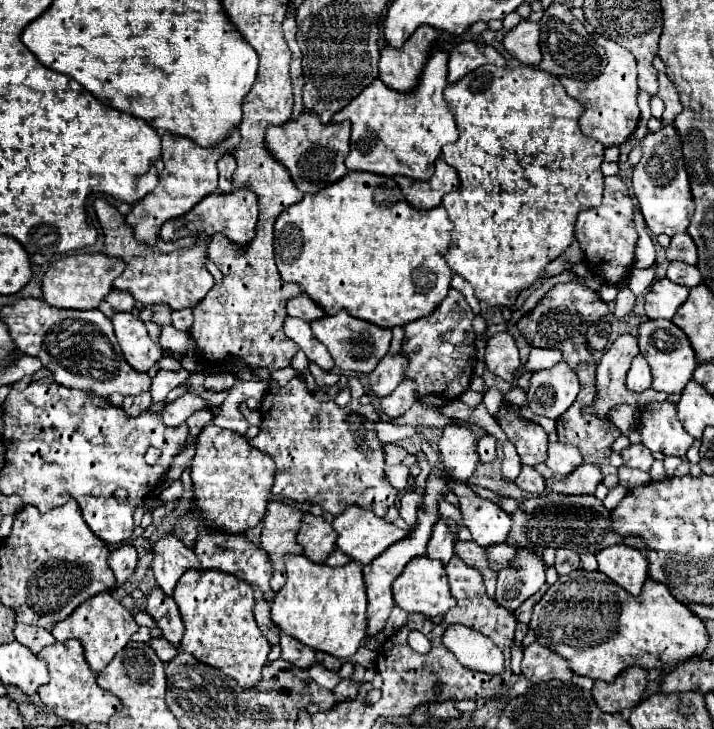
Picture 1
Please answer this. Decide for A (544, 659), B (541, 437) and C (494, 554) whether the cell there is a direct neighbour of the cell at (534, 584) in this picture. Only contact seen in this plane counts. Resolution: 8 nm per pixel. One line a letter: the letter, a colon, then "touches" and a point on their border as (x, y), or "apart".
A: apart
B: apart
C: touches (510, 563)

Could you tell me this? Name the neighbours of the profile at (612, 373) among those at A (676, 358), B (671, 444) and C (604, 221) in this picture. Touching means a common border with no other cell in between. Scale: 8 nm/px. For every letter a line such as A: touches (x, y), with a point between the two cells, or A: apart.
A: touches (658, 391)
B: touches (651, 401)
C: apart

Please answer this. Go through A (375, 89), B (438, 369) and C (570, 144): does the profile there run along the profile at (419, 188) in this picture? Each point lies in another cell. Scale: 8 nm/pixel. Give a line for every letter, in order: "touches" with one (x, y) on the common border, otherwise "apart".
A: touches (418, 179)
B: apart
C: touches (457, 175)

